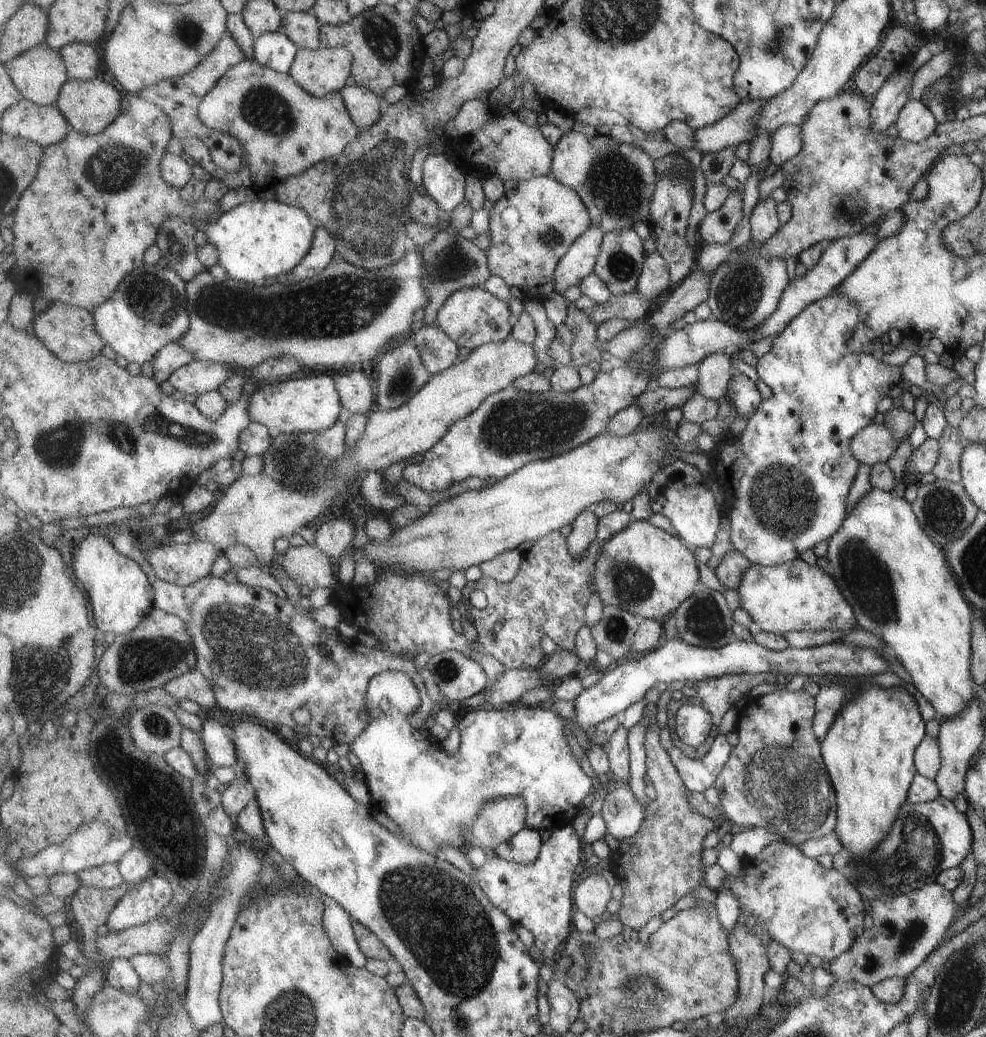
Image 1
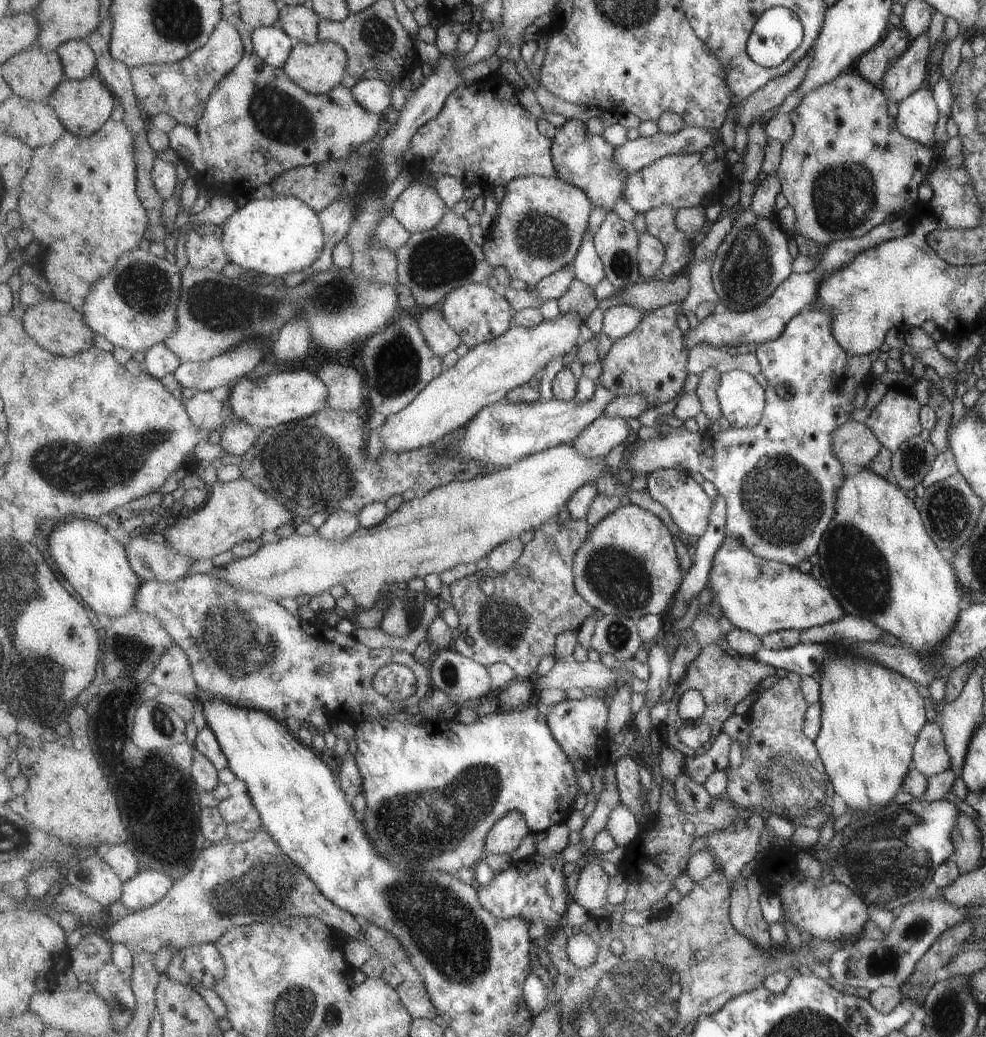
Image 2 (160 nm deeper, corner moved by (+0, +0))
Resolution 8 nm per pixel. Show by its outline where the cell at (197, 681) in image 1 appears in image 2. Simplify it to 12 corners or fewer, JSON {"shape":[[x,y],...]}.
{"shape":[[176,643],[147,683],[192,700],[201,690],[187,654]]}

